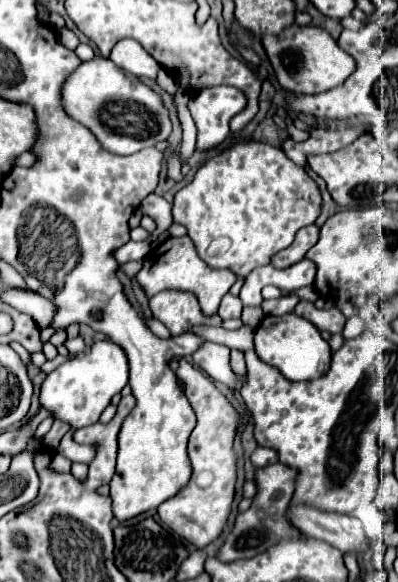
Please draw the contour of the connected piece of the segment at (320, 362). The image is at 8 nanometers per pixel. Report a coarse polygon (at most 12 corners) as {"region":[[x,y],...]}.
{"region":[[265,316],[255,352],[293,382],[329,370],[331,348],[315,324]]}

